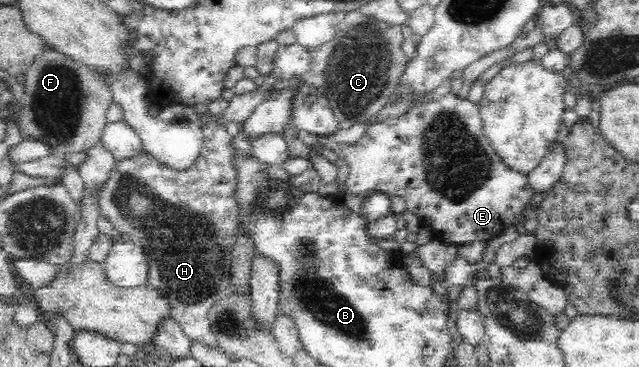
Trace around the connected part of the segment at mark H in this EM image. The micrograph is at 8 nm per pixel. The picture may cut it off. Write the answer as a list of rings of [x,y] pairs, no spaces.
[[[205,122],[202,123],[202,138],[201,150],[199,150],[199,156],[195,158],[195,162],[189,166],[189,168],[183,168],[183,170],[174,170],[171,166],[168,166],[165,162],[160,162],[157,158],[152,156],[150,152],[141,146],[141,150],[133,156],[127,156],[127,158],[121,158],[116,160],[115,166],[109,170],[106,177],[94,187],[87,189],[84,188],[84,192],[94,200],[96,209],[98,210],[99,218],[103,218],[107,224],[111,224],[111,228],[115,228],[121,236],[121,240],[125,242],[132,242],[140,247],[146,249],[147,257],[149,257],[149,283],[159,289],[159,293],[163,294],[163,297],[167,297],[172,305],[171,316],[172,319],[181,327],[181,330],[191,338],[192,341],[205,344],[209,348],[218,348],[217,339],[210,329],[210,322],[207,318],[207,313],[213,307],[213,304],[224,296],[227,283],[231,282],[231,255],[230,248],[231,243],[235,238],[235,231],[237,225],[240,223],[239,216],[241,216],[241,205],[239,205],[239,172],[236,166],[236,153],[231,145],[232,136],[227,133],[224,122]]]

